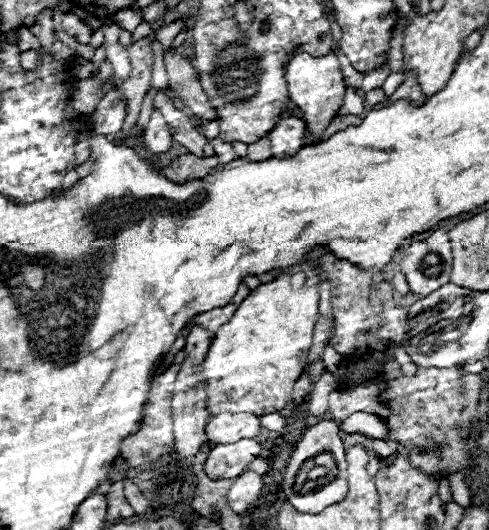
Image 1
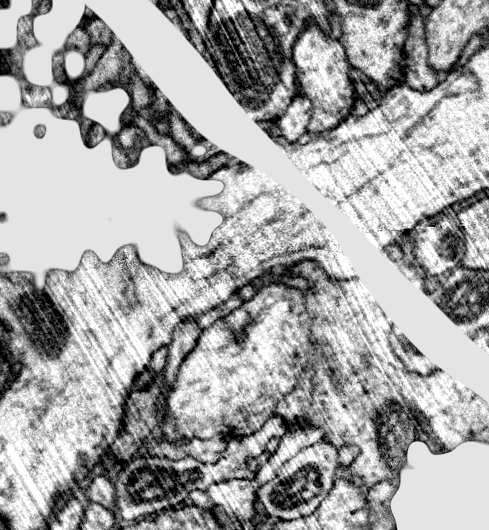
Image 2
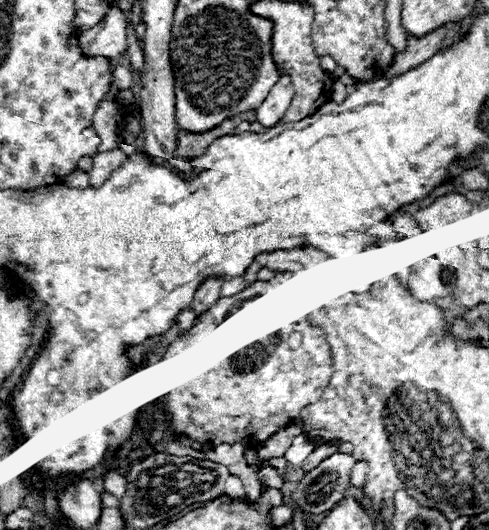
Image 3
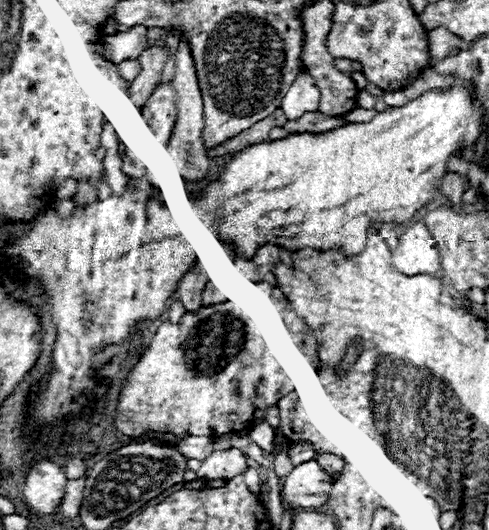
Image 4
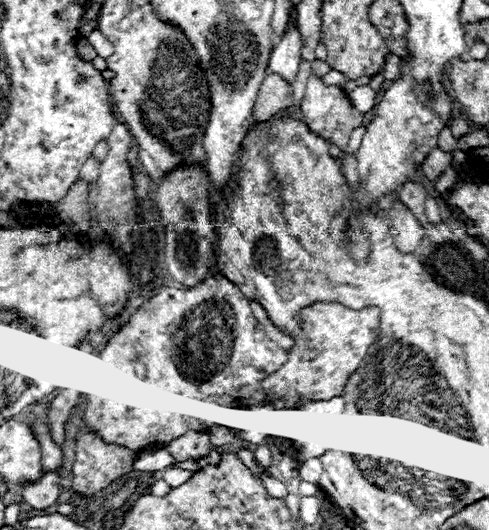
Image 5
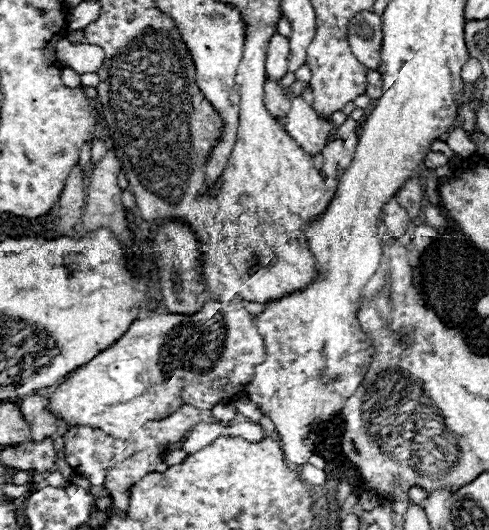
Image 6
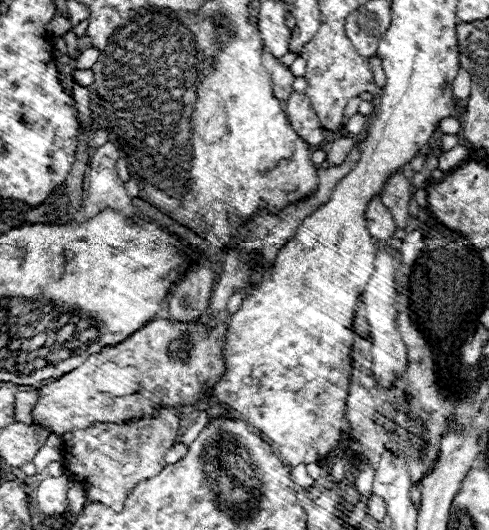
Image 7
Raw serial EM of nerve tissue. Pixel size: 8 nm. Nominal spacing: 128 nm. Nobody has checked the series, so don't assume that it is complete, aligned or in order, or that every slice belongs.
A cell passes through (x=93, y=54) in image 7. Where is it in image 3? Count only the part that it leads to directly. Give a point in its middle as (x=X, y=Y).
(x=109, y=40)

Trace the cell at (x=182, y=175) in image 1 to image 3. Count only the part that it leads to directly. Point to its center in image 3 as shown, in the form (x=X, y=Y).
(x=188, y=145)

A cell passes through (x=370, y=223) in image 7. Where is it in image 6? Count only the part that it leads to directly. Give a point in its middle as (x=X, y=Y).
(x=395, y=219)

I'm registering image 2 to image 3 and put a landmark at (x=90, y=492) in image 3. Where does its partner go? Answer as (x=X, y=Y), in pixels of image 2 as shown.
(x=62, y=493)

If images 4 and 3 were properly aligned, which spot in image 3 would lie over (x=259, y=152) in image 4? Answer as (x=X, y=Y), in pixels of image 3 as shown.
(x=231, y=150)

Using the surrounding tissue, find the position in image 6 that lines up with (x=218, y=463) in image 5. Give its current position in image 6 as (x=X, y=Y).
(x=225, y=448)

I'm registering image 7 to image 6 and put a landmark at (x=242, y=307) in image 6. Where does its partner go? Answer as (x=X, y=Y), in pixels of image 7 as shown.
(x=237, y=314)

